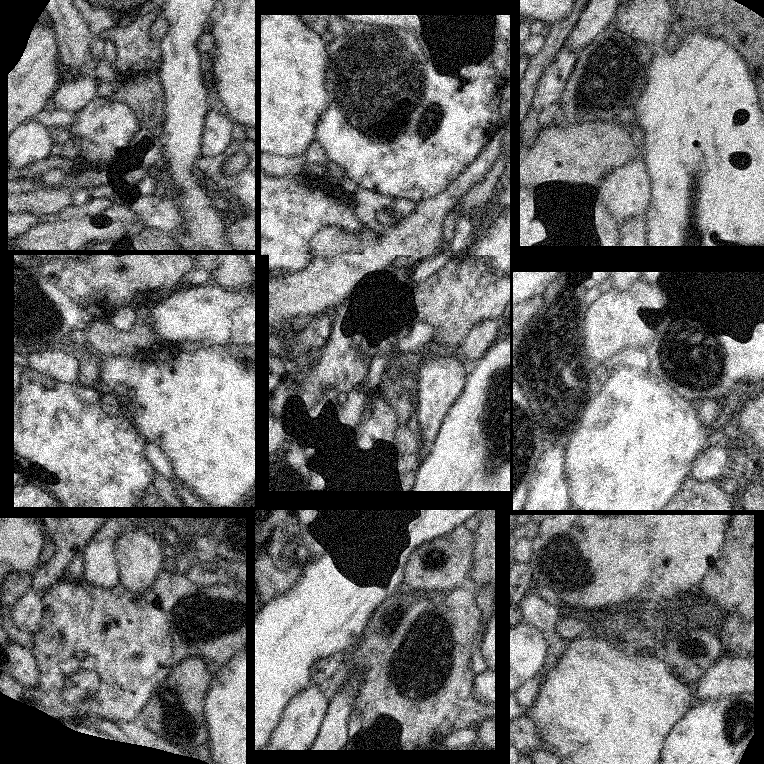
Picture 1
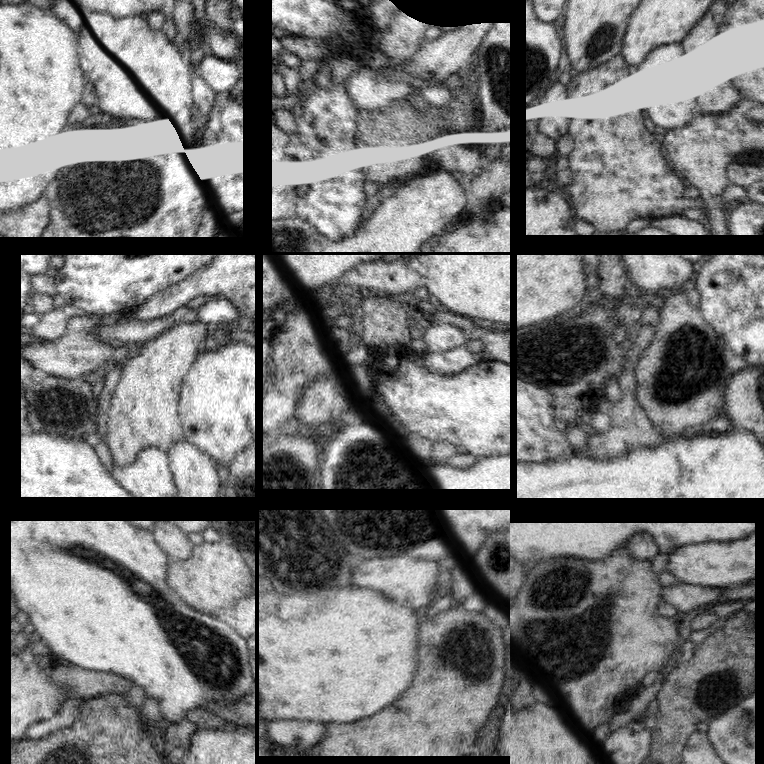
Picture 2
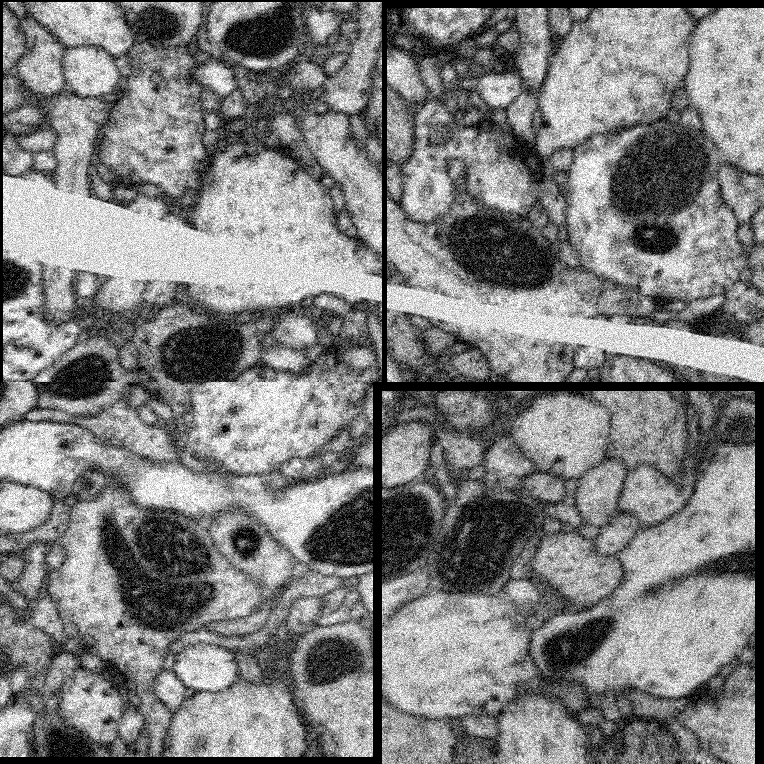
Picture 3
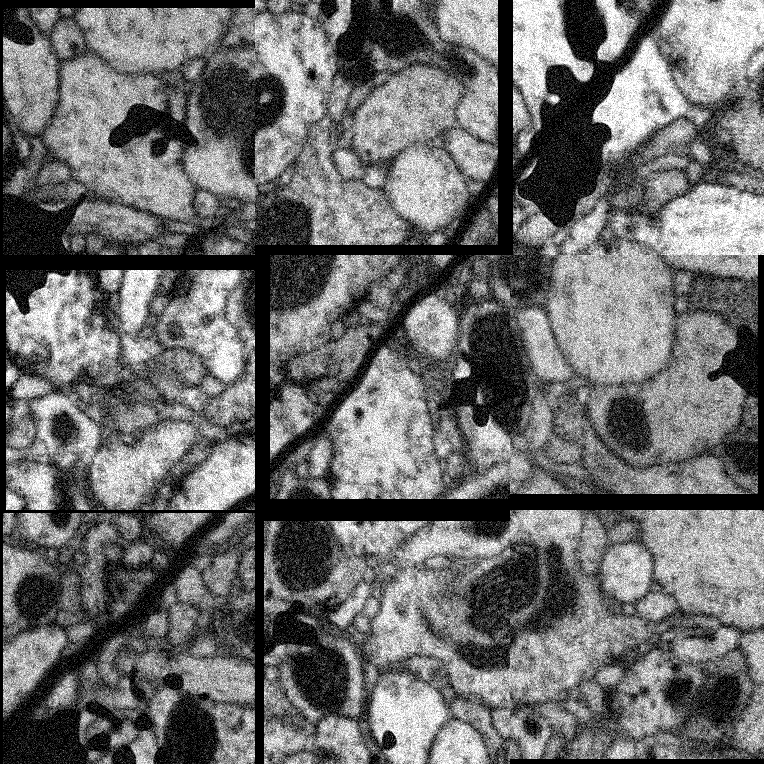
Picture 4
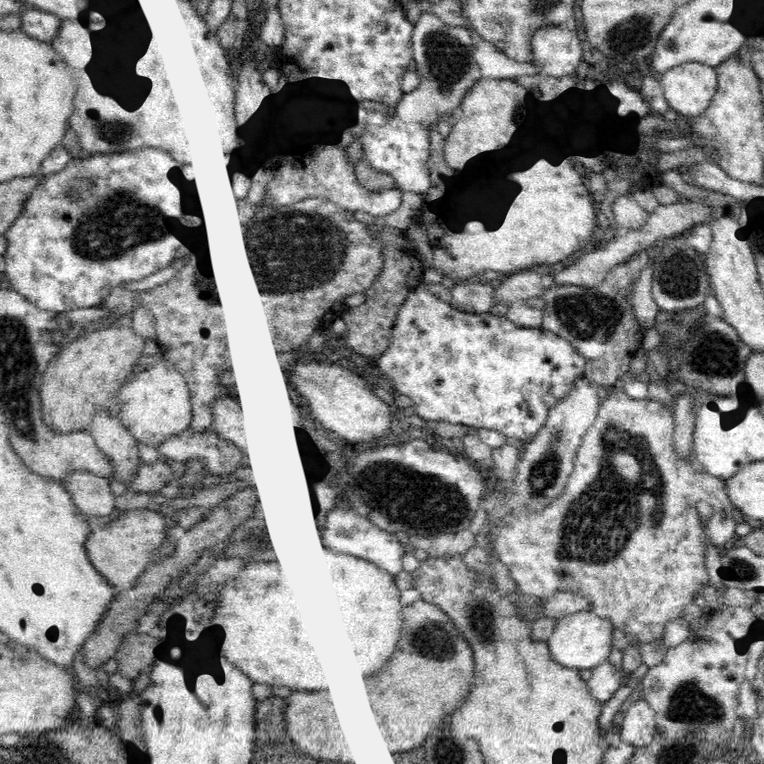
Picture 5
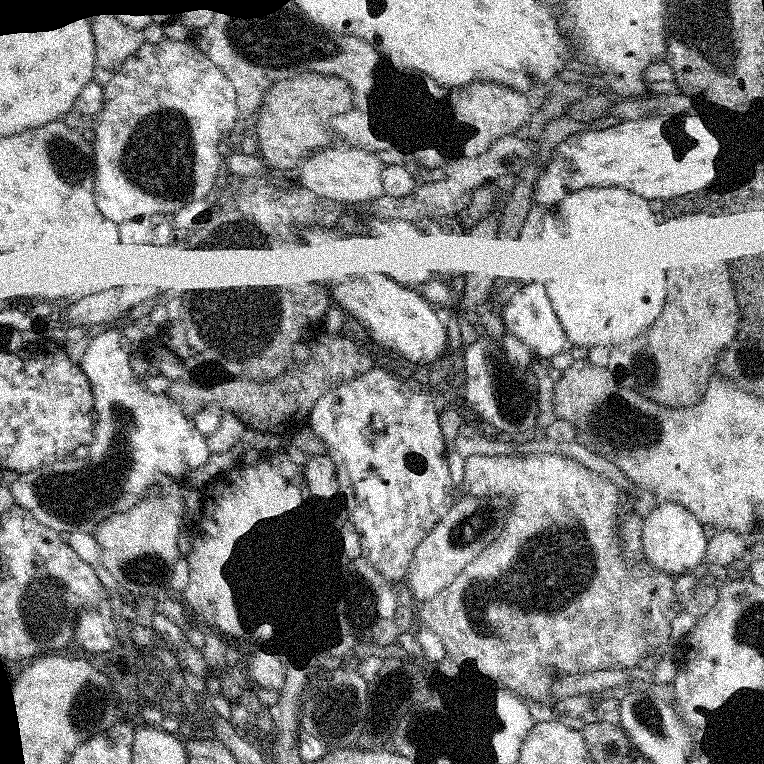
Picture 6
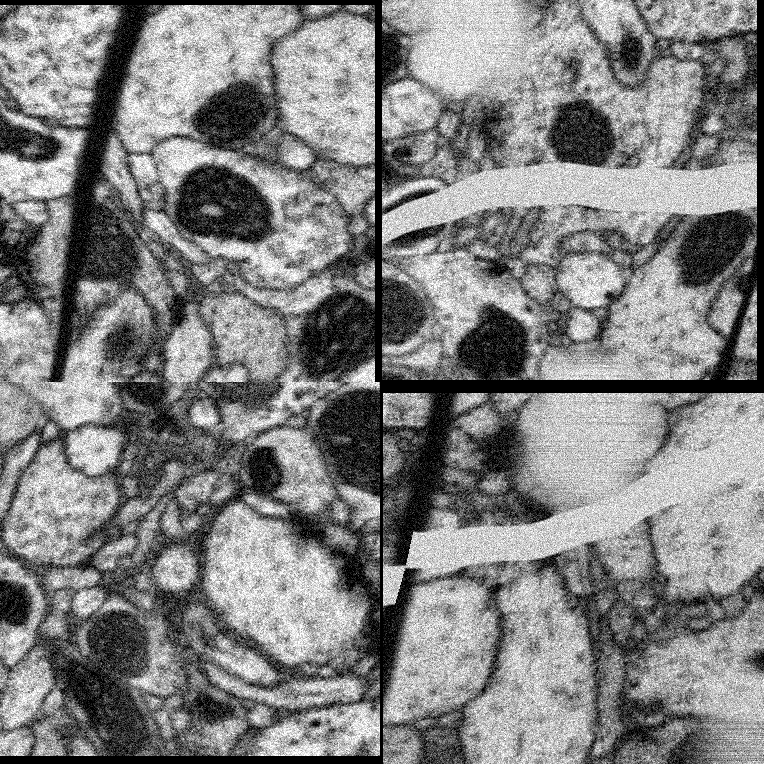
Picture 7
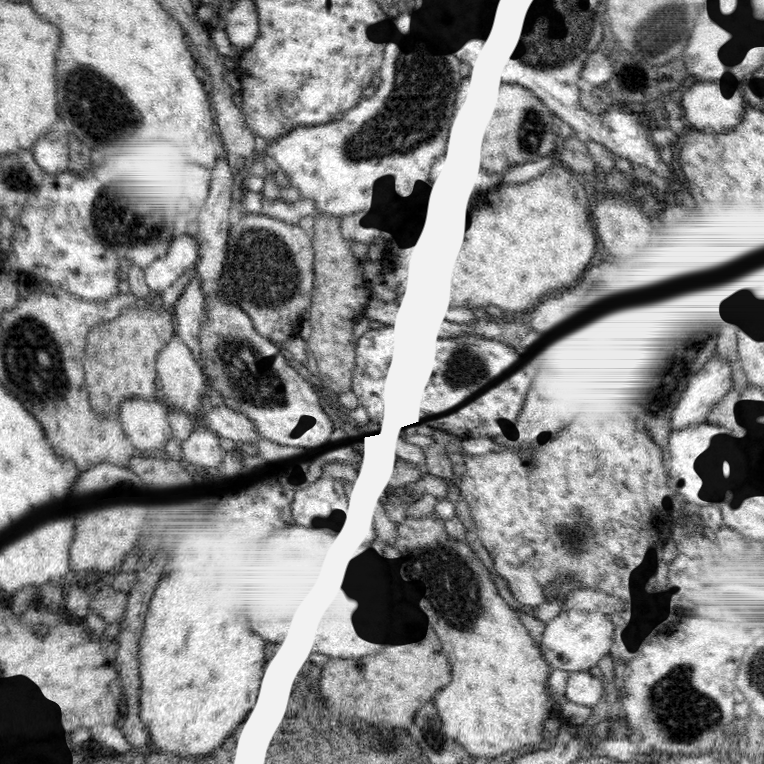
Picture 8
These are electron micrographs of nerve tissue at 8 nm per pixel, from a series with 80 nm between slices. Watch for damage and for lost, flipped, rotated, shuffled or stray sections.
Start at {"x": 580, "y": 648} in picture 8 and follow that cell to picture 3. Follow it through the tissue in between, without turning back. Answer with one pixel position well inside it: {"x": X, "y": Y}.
{"x": 209, "y": 668}

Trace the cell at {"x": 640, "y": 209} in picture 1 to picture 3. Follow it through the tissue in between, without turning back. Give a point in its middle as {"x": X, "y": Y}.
{"x": 648, "y": 495}

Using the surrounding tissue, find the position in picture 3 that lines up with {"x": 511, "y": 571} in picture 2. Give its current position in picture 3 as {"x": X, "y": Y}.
{"x": 224, "y": 541}

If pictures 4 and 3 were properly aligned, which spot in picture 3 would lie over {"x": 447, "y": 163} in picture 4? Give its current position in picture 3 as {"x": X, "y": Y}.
{"x": 592, "y": 451}

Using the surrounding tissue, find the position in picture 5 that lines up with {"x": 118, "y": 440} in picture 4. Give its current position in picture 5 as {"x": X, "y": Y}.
{"x": 456, "y": 105}

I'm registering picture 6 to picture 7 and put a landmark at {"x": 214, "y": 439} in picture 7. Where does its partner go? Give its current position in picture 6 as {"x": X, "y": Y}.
{"x": 124, "y": 627}

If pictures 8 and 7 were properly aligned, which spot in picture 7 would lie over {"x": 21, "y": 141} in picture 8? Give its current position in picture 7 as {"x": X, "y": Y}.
{"x": 332, "y": 144}

